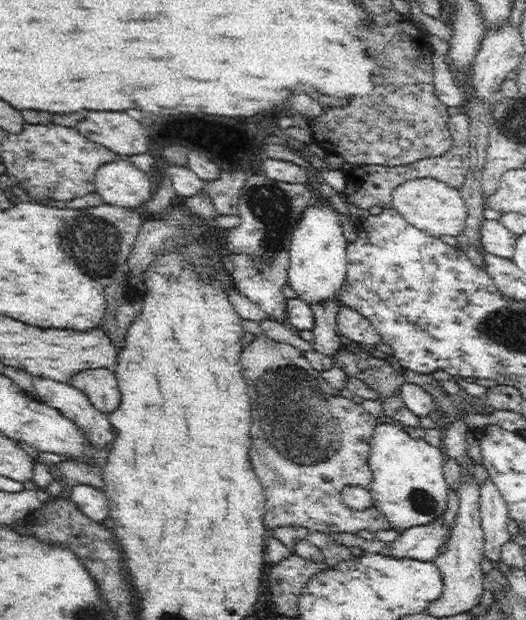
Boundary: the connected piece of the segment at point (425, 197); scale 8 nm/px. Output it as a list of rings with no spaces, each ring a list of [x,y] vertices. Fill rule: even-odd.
[[[431,176],[408,178],[394,187],[391,194],[392,208],[396,209],[410,224],[428,234],[438,237],[456,237],[466,228],[467,206],[460,191],[455,186]]]

